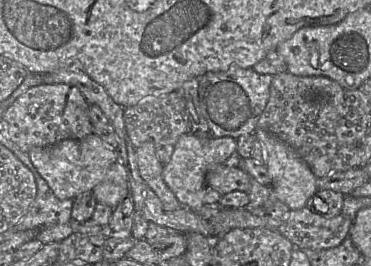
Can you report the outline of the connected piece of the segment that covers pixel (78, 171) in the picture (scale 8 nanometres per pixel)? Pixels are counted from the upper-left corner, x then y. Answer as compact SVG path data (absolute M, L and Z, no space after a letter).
M95 133L80 139L65 139L53 145L34 147L28 154L34 167L60 200L74 199L82 193L92 191L110 166L118 161L117 150Z

